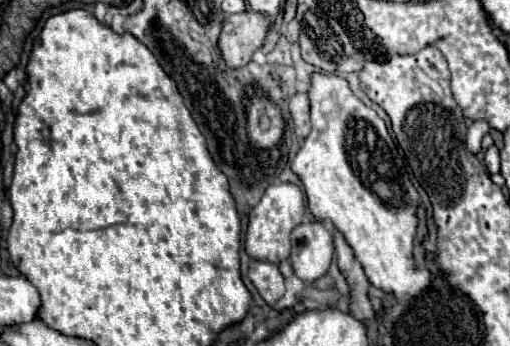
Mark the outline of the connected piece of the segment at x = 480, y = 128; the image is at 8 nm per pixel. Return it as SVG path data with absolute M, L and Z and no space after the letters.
M478 119L474 121L470 127L468 127L468 135L466 135L466 145L472 153L478 153L480 151L480 141L482 137L490 131L490 125L484 121L484 119Z

